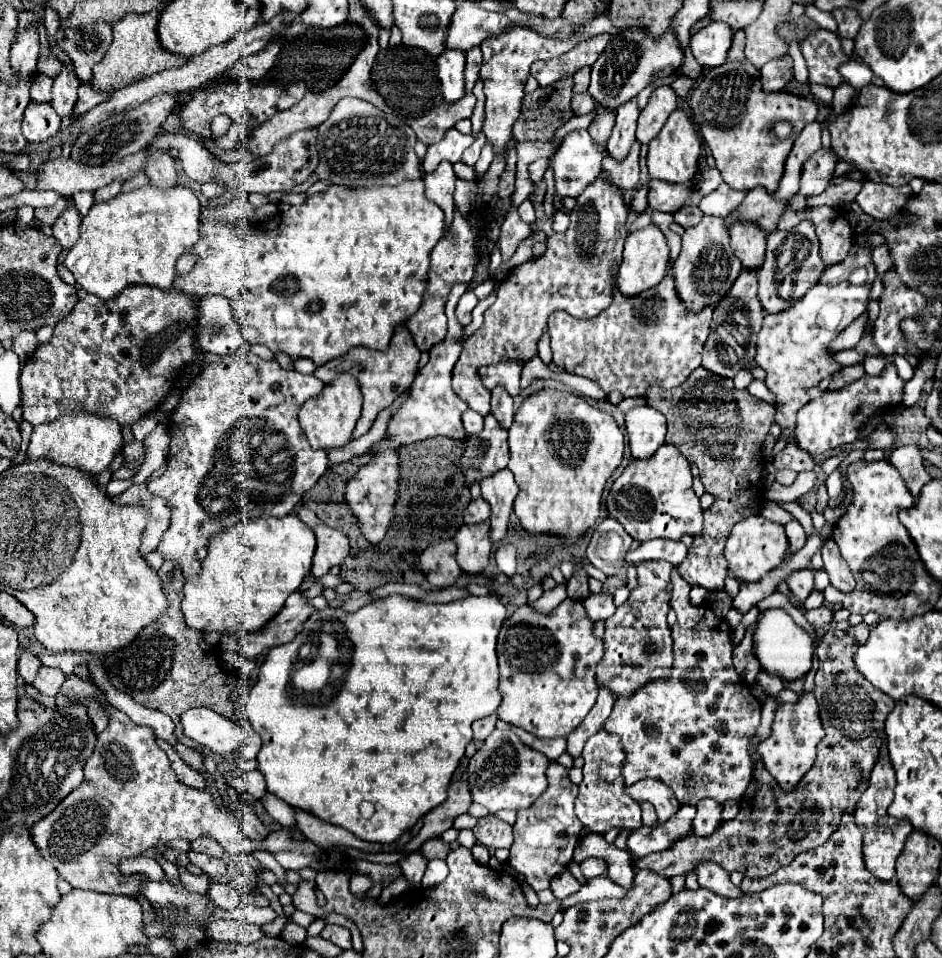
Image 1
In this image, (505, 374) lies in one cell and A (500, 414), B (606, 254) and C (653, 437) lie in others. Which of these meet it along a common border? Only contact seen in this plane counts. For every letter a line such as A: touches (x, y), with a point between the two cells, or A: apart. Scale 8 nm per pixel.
A: touches (504, 388)
B: touches (494, 363)
C: apart

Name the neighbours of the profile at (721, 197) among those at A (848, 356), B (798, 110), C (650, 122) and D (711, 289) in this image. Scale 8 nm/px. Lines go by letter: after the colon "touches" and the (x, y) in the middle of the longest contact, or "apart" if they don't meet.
A: apart
B: touches (733, 186)
C: apart
D: touches (714, 215)

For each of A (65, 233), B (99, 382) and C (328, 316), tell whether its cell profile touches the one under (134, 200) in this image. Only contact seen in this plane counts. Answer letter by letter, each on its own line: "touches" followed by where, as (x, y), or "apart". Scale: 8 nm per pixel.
A: touches (78, 235)
B: touches (124, 287)
C: touches (197, 238)

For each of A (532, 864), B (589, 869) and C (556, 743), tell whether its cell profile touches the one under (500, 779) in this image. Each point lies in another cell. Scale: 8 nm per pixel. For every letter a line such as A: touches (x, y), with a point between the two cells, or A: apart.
A: touches (542, 793)
B: apart
C: touches (528, 745)

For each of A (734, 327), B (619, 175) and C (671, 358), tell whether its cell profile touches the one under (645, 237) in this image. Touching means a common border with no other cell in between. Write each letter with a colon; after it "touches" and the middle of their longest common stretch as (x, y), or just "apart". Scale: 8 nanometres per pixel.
A: apart
B: apart
C: touches (665, 270)

